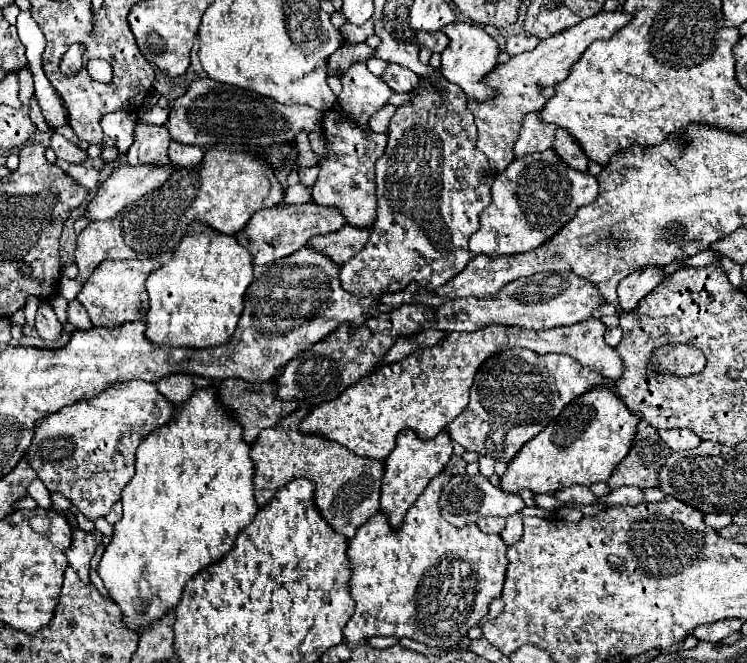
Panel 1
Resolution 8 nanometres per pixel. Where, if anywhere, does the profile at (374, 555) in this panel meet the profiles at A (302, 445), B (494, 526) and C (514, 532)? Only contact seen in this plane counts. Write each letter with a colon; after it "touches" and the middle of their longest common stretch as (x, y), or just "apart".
A: touches (363, 523)
B: touches (486, 532)
C: touches (503, 541)

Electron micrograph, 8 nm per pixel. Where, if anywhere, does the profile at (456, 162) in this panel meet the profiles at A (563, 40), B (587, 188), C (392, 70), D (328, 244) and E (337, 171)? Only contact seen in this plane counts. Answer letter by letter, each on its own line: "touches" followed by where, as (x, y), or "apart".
A: touches (477, 138)
B: touches (480, 214)
C: touches (418, 85)
D: touches (361, 249)
E: touches (375, 178)

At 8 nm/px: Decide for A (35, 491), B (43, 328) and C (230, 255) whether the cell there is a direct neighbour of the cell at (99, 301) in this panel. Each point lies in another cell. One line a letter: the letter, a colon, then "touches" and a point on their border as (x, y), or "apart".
A: apart
B: apart
C: touches (146, 280)

